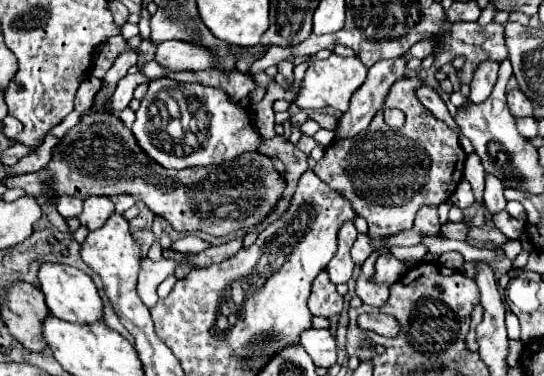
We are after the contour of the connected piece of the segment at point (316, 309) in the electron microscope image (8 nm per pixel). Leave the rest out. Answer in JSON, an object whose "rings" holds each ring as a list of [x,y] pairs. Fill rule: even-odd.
{"rings":[[[322,272],[312,286],[312,294],[308,298],[308,308],[312,316],[332,318],[338,316],[344,308],[342,296],[336,292],[336,286],[328,280],[328,272]]]}

